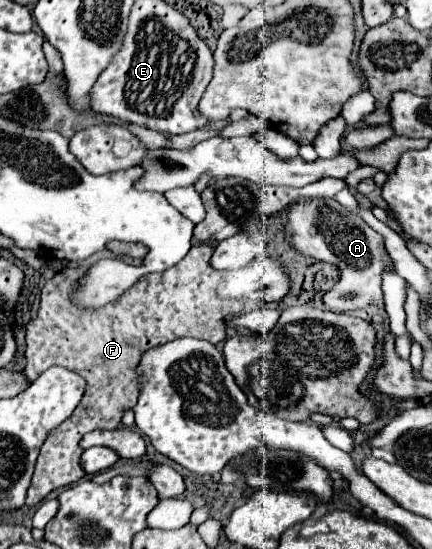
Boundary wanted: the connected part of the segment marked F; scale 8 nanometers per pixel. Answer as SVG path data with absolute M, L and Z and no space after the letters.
M196 243L178 265L162 273L140 277L118 301L94 311L78 307L72 301L72 293L94 261L112 257L112 253L94 253L94 257L80 261L78 269L62 269L46 281L40 295L38 315L28 323L26 331L26 375L34 381L48 367L60 365L78 375L86 375L86 393L74 415L44 441L26 497L28 507L38 505L50 491L76 483L86 475L80 467L82 447L78 443L88 431L116 429L120 425L122 411L136 405L140 393L136 369L148 349L170 343L178 337L204 339L214 345L226 339L224 321L228 315L240 315L244 311L244 303L218 297L216 289L224 281L226 271L218 271L210 265L212 253L212 245Z

